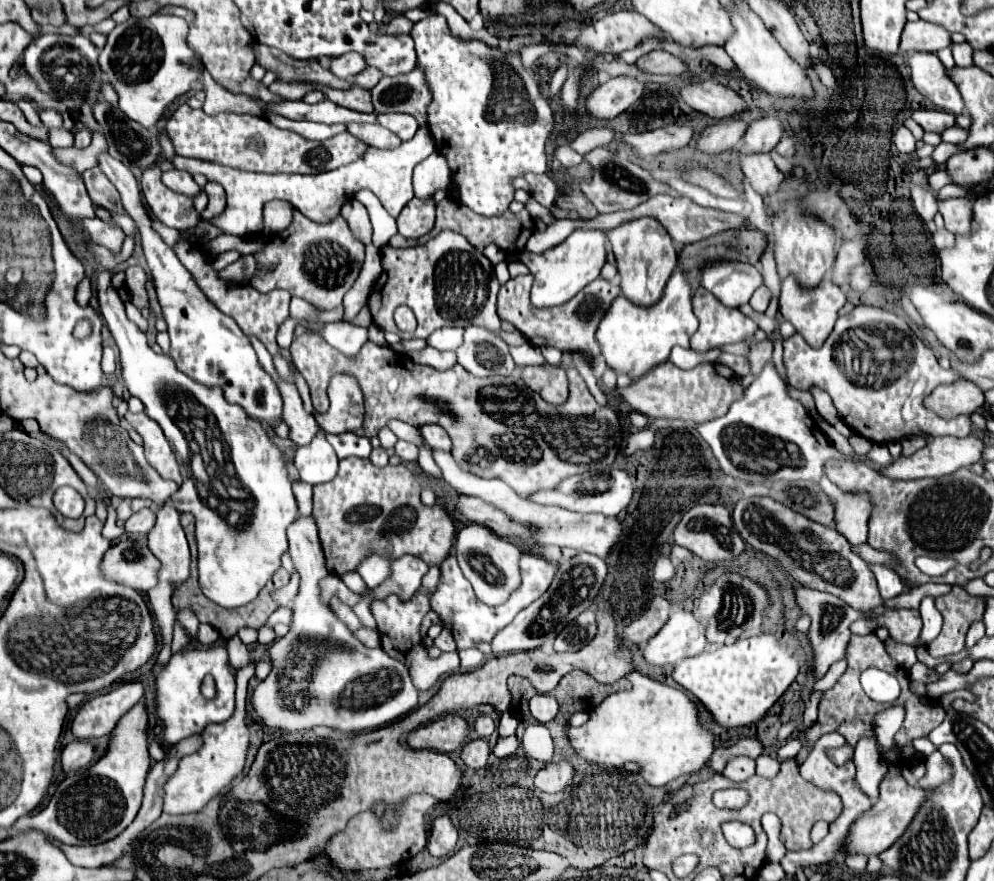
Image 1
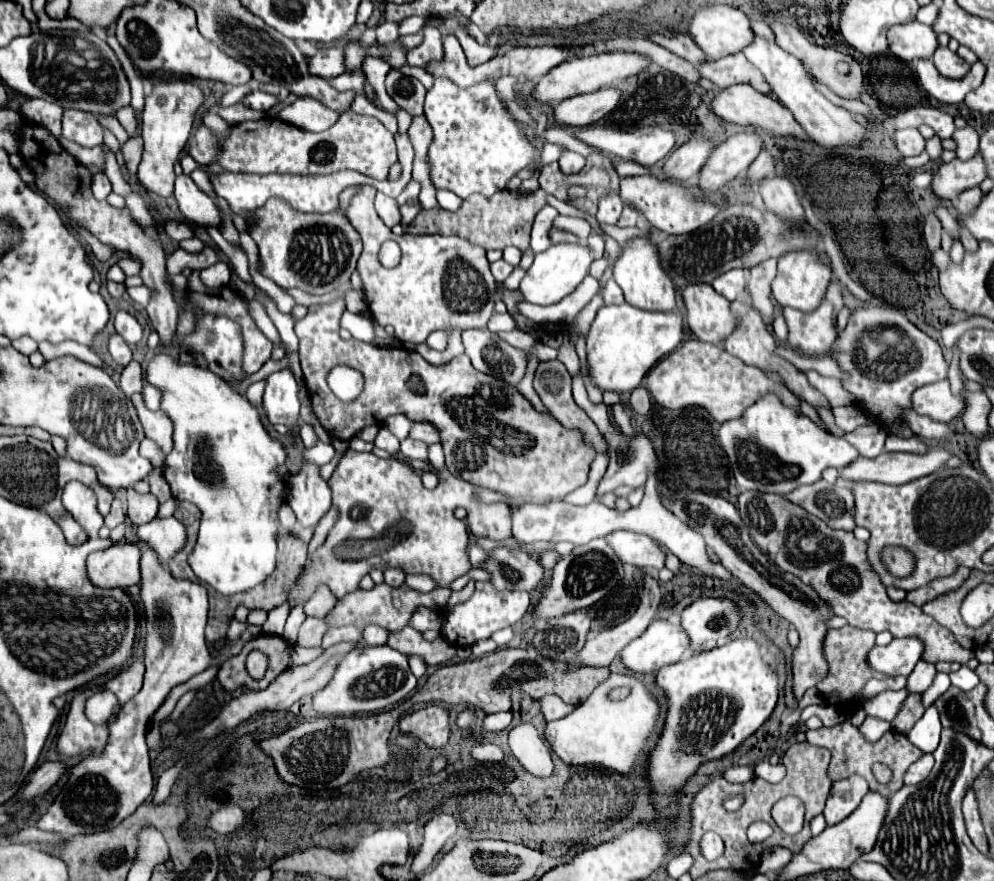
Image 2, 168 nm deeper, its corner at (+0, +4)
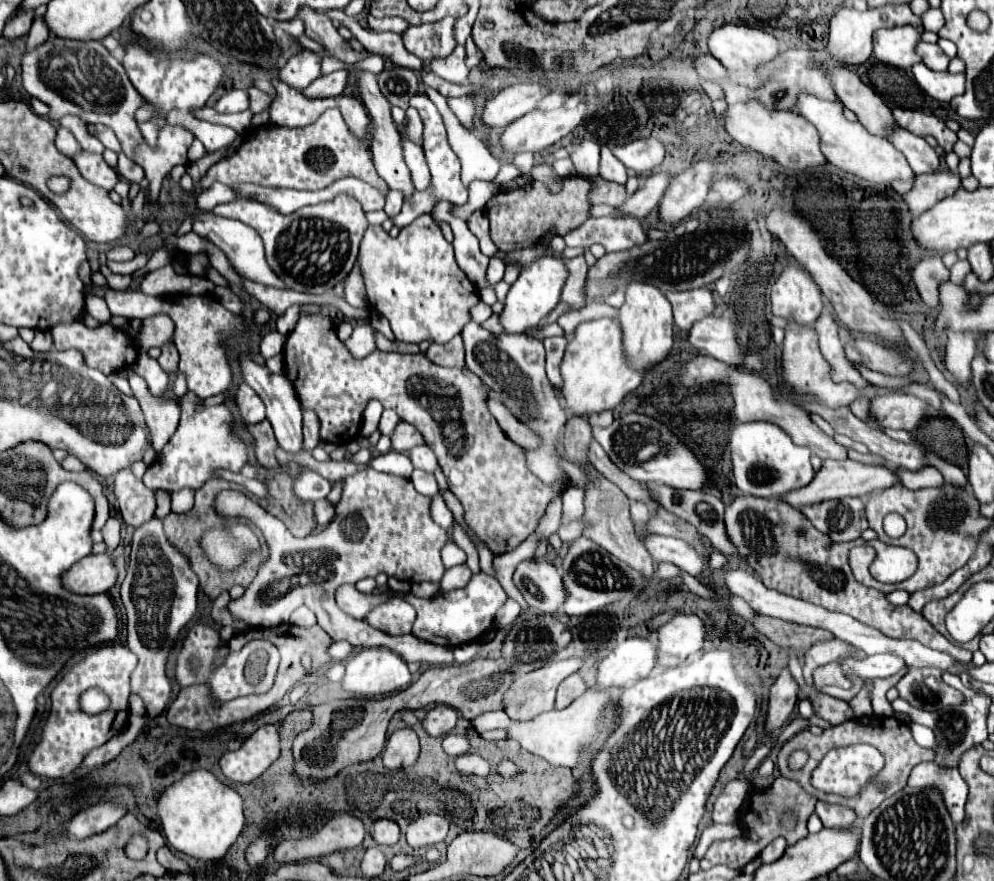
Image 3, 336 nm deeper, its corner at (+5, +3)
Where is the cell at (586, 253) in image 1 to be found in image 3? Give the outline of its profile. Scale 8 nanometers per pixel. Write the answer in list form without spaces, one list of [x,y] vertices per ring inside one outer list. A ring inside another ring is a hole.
[[[540,258],[538,262],[522,268],[518,280],[510,286],[510,292],[508,292],[506,304],[504,304],[504,312],[500,314],[500,322],[506,330],[506,334],[508,332],[520,334],[530,326],[540,324],[548,316],[548,312],[552,312],[558,306],[568,274],[570,272],[568,272],[566,264],[558,258]]]

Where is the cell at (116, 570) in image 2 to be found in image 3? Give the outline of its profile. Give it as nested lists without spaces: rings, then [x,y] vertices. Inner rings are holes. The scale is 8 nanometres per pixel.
[[[92,554],[78,560],[64,576],[62,582],[76,594],[102,594],[108,592],[118,578],[118,568],[108,554]]]

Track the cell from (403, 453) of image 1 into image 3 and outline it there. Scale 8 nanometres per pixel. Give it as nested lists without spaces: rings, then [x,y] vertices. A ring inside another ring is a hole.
[[[424,444],[424,446],[414,446],[410,452],[408,452],[408,458],[412,460],[414,468],[420,468],[424,472],[434,472],[438,462],[436,462],[436,456],[434,452]]]

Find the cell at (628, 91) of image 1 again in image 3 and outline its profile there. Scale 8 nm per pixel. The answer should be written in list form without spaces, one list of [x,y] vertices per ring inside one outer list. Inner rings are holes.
[[[586,104],[576,108],[558,110],[534,110],[516,122],[508,124],[500,136],[502,146],[512,152],[542,152],[544,148],[556,144],[560,138],[570,134],[586,116]]]

